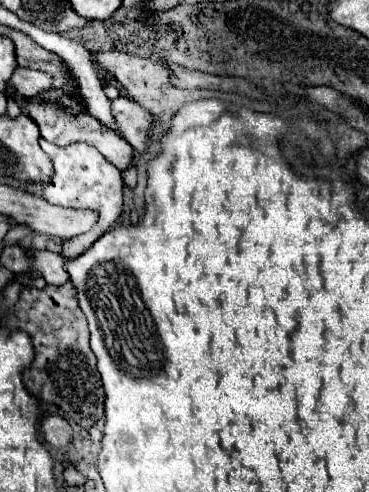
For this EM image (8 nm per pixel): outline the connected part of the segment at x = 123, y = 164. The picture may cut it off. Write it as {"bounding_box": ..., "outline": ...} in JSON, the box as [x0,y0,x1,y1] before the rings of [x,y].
{"bounding_box":[24,100,136,172],"outline":[[[24,100],[24,110],[28,112],[28,116],[40,126],[40,136],[56,146],[68,146],[72,142],[88,142],[88,144],[94,144],[102,154],[104,158],[108,158],[120,172],[128,170],[136,158],[136,152],[134,148],[116,132],[108,130],[106,126],[102,126],[96,118],[92,118],[90,114],[78,114],[78,116],[72,116],[68,114],[64,108],[58,108],[58,106],[50,106],[46,102],[30,102],[30,100]]]}

